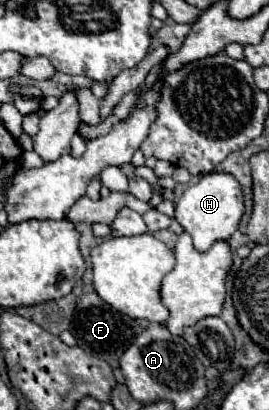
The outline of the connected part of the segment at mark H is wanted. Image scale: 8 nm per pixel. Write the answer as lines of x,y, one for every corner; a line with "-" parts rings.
204,174
196,184
190,184
180,200
176,202
176,220
180,226
192,236
194,248
198,252
210,250
210,246
218,240
228,240
244,214
244,196
240,184
232,174

